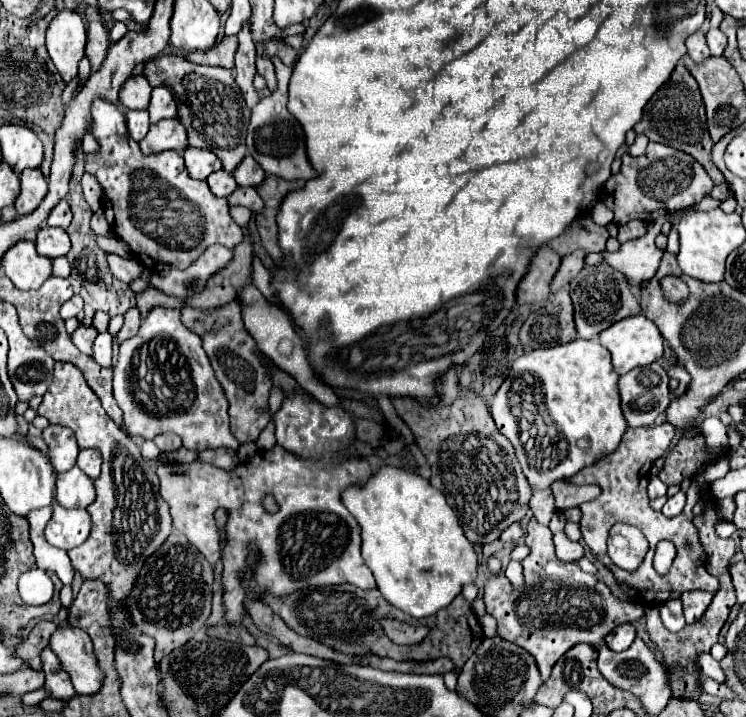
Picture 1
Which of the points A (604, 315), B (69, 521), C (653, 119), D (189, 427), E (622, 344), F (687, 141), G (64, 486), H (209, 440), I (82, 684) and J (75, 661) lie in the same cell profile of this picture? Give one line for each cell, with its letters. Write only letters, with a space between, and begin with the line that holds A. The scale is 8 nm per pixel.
A
B
C F
D H
E
G
I J

